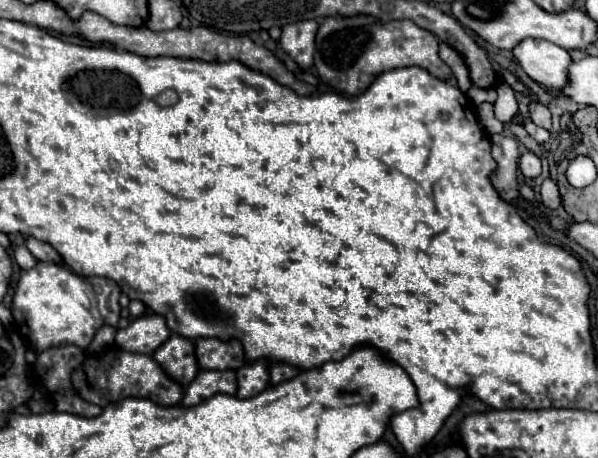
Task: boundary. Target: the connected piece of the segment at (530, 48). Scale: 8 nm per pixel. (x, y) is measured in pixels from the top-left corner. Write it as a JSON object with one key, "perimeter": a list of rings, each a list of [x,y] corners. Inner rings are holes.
{"perimeter":[[[524,38],[512,50],[520,68],[538,84],[556,90],[566,86],[566,68],[572,62],[568,50],[538,38]]]}

